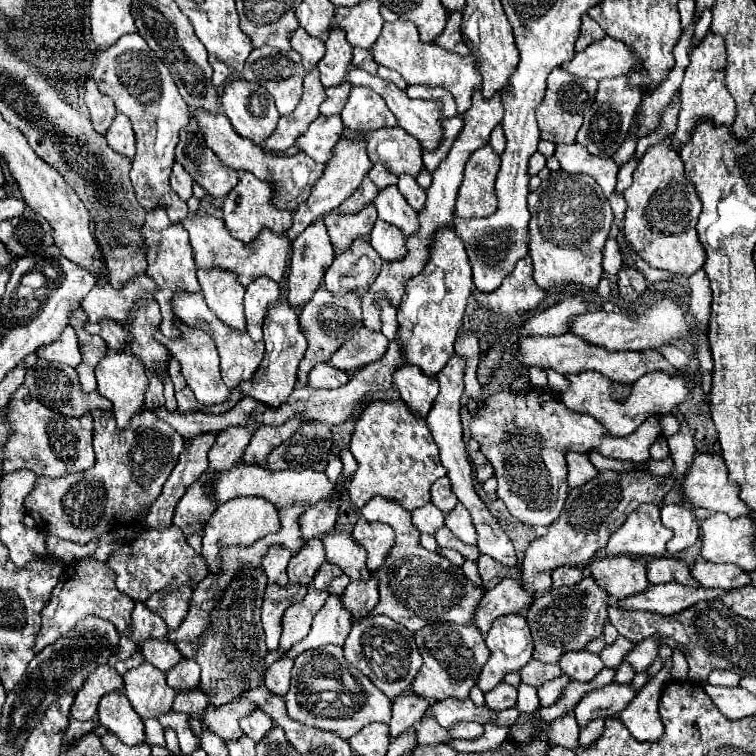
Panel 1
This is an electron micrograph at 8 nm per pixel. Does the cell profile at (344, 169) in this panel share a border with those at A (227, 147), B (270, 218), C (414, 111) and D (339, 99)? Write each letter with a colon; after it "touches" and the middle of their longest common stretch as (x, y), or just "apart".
A: touches (312, 187)
B: touches (291, 222)
C: apart
D: apart

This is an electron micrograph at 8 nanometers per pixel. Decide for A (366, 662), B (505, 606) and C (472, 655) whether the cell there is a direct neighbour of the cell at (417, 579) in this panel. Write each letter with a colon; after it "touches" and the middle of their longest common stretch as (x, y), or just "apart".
A: touches (392, 620)
B: touches (478, 606)
C: touches (442, 621)

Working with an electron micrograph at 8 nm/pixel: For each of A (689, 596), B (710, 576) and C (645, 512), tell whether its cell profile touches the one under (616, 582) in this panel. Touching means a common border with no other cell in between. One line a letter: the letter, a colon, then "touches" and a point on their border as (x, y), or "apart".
A: touches (633, 594)
B: apart
C: touches (629, 556)

